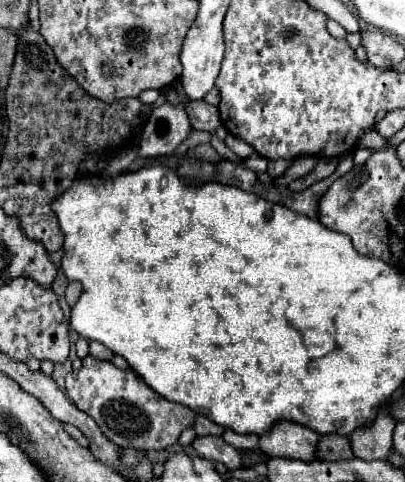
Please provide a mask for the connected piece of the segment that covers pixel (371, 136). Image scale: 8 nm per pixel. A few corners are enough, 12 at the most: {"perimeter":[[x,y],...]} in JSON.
{"perimeter":[[374,129],[360,139],[360,147],[384,149],[388,139]]}

